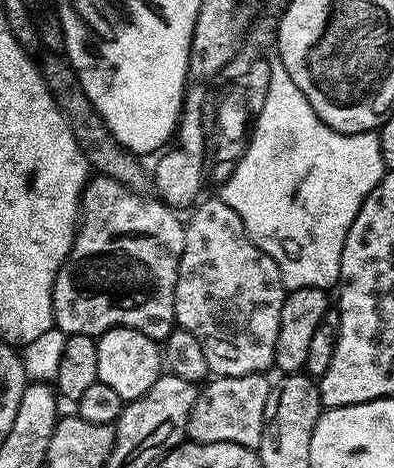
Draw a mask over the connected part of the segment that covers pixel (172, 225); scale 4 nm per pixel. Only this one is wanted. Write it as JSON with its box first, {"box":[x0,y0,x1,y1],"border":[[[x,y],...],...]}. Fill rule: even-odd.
{"box":[53,176,185,344],"border":[[[95,176],[88,181],[81,199],[81,221],[67,259],[53,284],[54,325],[60,332],[98,336],[114,326],[128,326],[162,344],[176,329],[175,289],[177,268],[185,248],[185,222],[162,200],[135,194],[112,178]]]}

